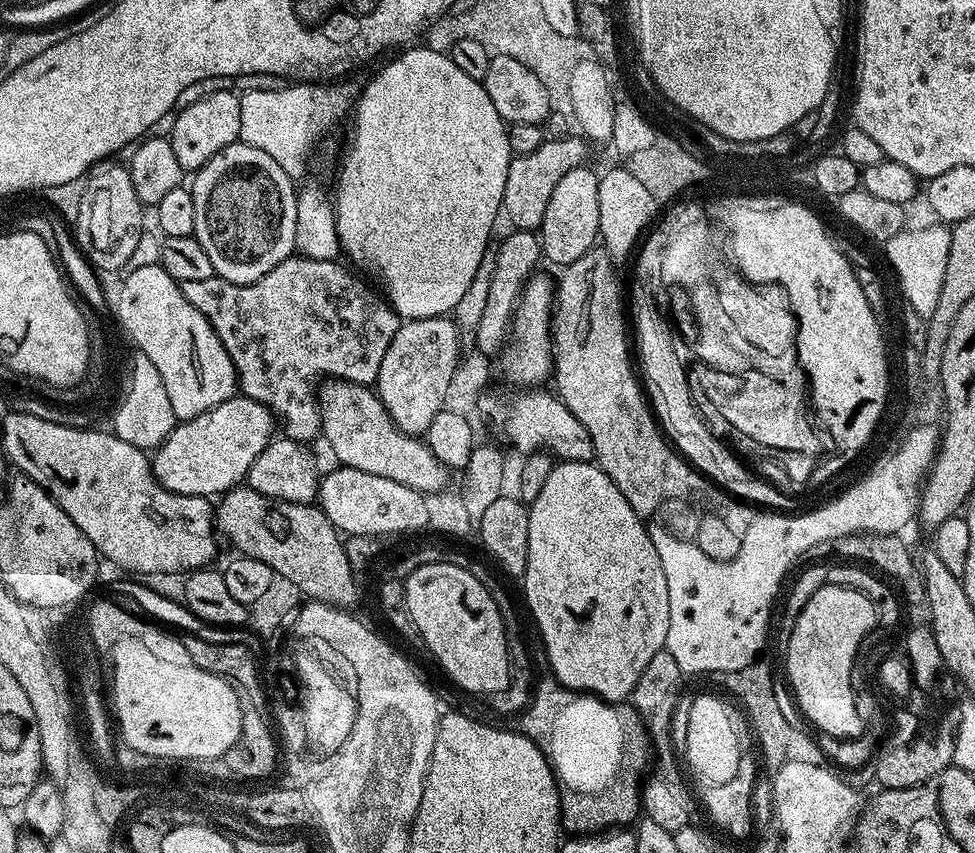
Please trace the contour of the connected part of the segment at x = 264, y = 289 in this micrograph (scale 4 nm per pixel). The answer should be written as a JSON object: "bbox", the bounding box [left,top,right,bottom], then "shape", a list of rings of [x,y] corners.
{"bbox":[179,255,402,442],"shape":[[[297,255],[295,258],[284,260],[274,270],[270,270],[262,278],[255,280],[253,284],[235,284],[222,277],[213,275],[210,278],[198,278],[198,282],[179,281],[182,294],[186,294],[186,302],[194,306],[214,326],[214,334],[222,342],[226,354],[230,354],[230,362],[234,362],[236,371],[236,382],[239,391],[245,396],[249,396],[254,402],[262,402],[272,412],[277,421],[284,423],[283,435],[289,440],[301,442],[312,442],[315,436],[321,435],[320,426],[320,401],[318,399],[318,385],[322,378],[335,378],[338,380],[349,380],[355,384],[375,385],[378,378],[378,370],[382,370],[382,358],[386,358],[386,350],[390,350],[390,342],[394,342],[394,334],[402,323],[391,304],[379,291],[368,292],[368,288],[356,276],[351,276],[346,269],[336,260],[318,261],[308,257]]]}

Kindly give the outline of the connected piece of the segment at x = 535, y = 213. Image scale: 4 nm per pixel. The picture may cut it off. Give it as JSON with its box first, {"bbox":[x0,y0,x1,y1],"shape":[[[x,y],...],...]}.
{"bbox":[502,135,589,229],"shape":[[[579,135],[576,136],[560,136],[557,140],[545,139],[544,144],[538,146],[538,150],[531,154],[513,156],[509,160],[502,212],[505,217],[508,215],[513,229],[539,229],[542,218],[546,218],[546,202],[550,202],[550,194],[554,194],[554,186],[558,186],[558,181],[570,170],[581,167],[587,161],[584,159],[588,156],[589,145]]]}

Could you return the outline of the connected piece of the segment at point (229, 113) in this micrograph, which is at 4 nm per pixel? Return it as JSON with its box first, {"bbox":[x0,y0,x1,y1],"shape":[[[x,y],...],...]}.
{"bbox":[170,90,240,170],"shape":[[[221,90],[201,95],[199,99],[175,113],[176,121],[172,124],[172,132],[170,131],[174,154],[185,170],[198,170],[206,162],[210,162],[214,154],[237,143],[240,138],[240,96],[237,93]]]}

